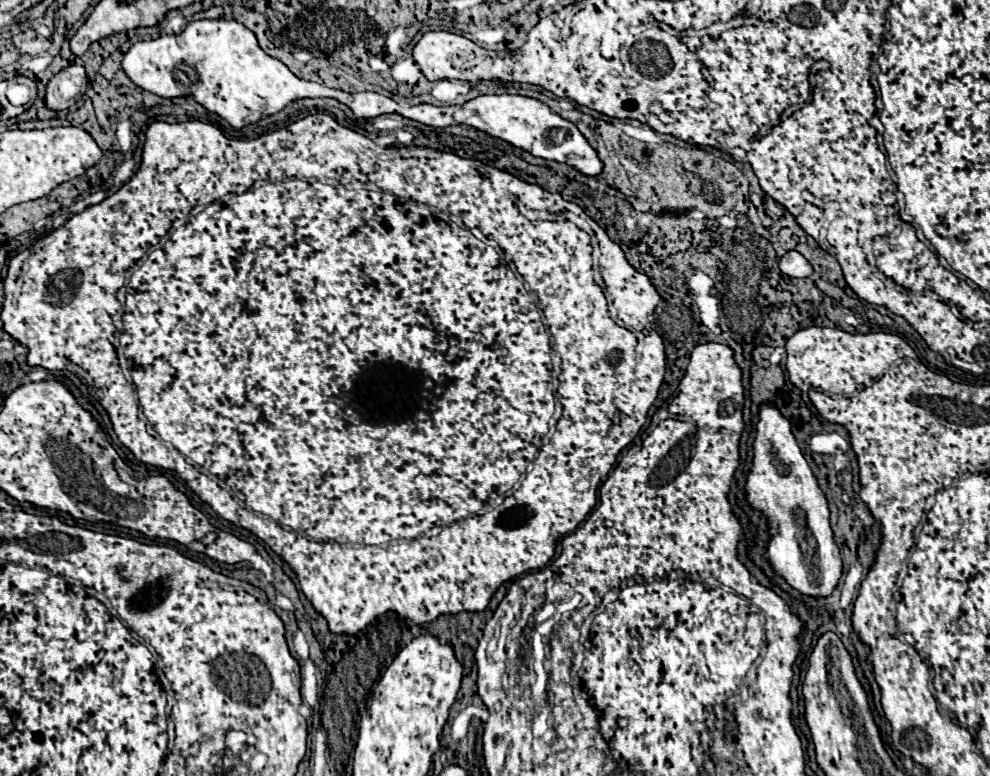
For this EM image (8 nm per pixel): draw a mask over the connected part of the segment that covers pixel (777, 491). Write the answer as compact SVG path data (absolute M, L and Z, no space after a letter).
M770 402L760 406L760 420L758 420L758 434L754 440L754 466L746 482L746 494L748 502L762 510L766 520L768 520L768 532L770 532L770 548L766 552L772 568L796 590L802 594L810 596L830 596L832 590L838 586L838 580L842 576L842 556L840 550L832 538L832 528L830 528L830 512L826 498L808 466L804 460L796 438L790 432L790 422L774 408Z

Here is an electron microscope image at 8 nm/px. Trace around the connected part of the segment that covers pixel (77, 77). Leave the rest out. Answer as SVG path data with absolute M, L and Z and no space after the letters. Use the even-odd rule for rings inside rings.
M72 64L62 72L58 72L54 78L50 78L50 82L46 84L44 104L48 110L54 112L66 110L82 100L86 86L88 86L88 76L84 66Z

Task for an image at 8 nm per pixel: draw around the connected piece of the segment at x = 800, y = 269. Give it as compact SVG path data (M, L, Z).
M796 250L792 252L786 252L780 260L778 260L778 266L782 270L782 274L786 276L792 276L792 278L808 278L812 276L812 264Z

